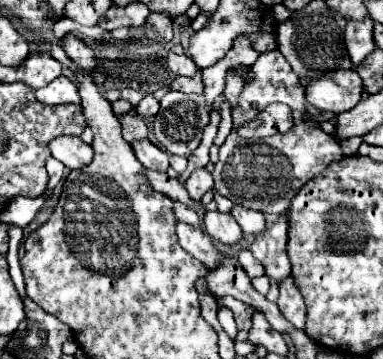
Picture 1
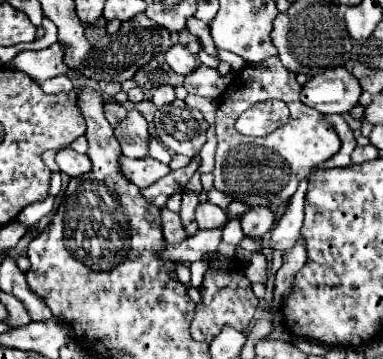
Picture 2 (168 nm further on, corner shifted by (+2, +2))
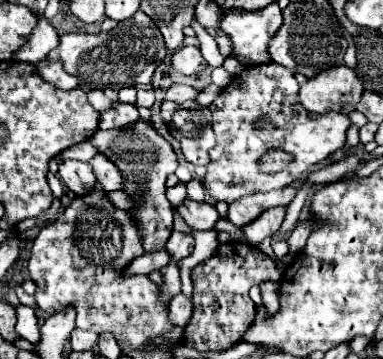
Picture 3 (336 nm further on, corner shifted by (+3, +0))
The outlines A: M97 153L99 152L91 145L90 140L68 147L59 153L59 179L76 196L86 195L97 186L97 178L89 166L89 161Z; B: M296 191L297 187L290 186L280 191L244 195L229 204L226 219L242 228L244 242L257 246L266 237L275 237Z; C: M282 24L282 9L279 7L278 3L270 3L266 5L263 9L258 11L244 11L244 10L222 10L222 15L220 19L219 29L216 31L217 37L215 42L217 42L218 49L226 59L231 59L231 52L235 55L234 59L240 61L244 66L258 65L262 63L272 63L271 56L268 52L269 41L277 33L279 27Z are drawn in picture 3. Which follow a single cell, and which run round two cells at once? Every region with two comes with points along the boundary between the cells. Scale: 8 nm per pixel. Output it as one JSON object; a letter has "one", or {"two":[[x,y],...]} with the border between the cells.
{"A":{"two":[[61,160],[73,158],[88,162]]},"B":{"two":[[285,206],[278,205],[266,208],[241,227]]},"C":{"two":[[219,28],[230,41],[232,51]]}}

